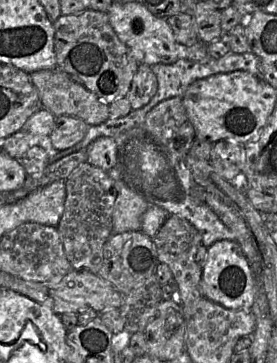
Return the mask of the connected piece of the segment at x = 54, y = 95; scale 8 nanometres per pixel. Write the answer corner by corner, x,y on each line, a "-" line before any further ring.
58,68
29,74
43,108
55,117
73,116
90,126
105,122
109,108
80,82

